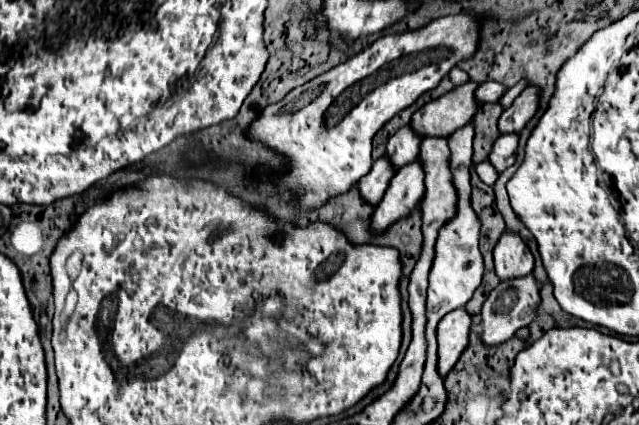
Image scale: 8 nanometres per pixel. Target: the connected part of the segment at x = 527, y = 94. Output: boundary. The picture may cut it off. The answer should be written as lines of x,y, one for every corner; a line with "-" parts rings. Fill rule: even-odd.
526,87
516,99
514,103
502,113
500,121
498,121
498,131
500,135
506,133
520,133
524,129
524,125
534,117
538,109
538,89
534,87

